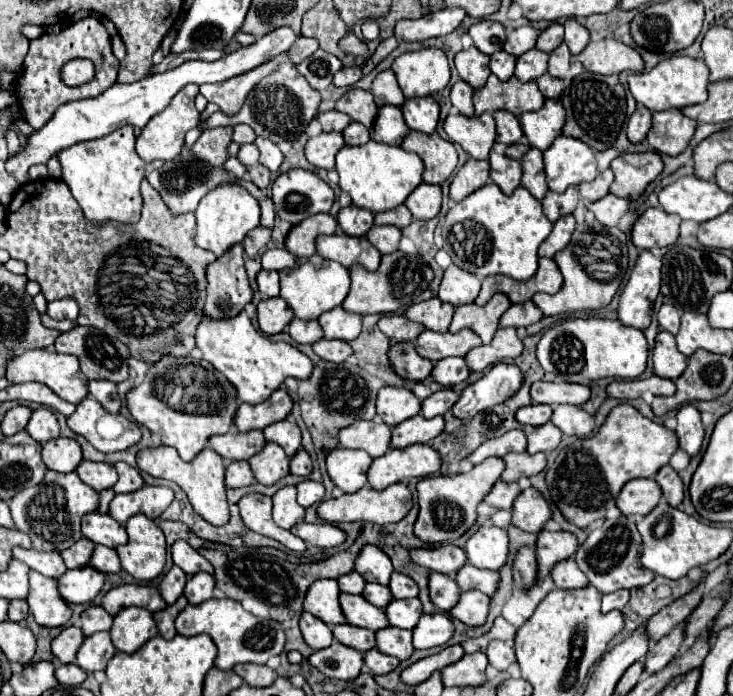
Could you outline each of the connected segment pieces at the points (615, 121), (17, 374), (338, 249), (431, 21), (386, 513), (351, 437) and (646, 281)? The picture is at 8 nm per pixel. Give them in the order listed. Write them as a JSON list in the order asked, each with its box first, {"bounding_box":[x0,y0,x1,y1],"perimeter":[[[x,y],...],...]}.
[{"bounding_box":[561,70,625,150],"perimeter":[[[583,70],[577,78],[571,80],[571,84],[565,88],[561,102],[567,110],[567,122],[563,126],[563,134],[583,140],[593,150],[607,150],[615,144],[621,126],[625,122],[625,90],[619,84],[617,76],[601,76]]]},{"bounding_box":[5,350,89,404],"perimeter":[[[25,350],[23,354],[13,354],[7,360],[7,368],[5,368],[5,378],[9,382],[43,382],[47,384],[53,392],[57,392],[63,400],[71,402],[71,404],[79,404],[89,392],[87,392],[87,382],[81,376],[79,370],[79,362],[75,360],[75,356],[67,356],[67,354],[59,354],[59,352],[51,352],[51,350]]]},{"bounding_box":[317,232,381,270],"perimeter":[[[343,232],[331,236],[319,236],[317,254],[323,256],[325,260],[335,260],[347,268],[353,264],[361,264],[367,270],[377,270],[381,262],[379,250],[365,236],[351,238]]]},{"bounding_box":[395,8,465,42],"perimeter":[[[445,8],[421,16],[419,20],[399,20],[399,24],[395,26],[395,38],[407,42],[415,40],[423,42],[435,36],[447,36],[461,24],[463,18],[465,18],[463,8]]]},{"bounding_box":[317,484,413,526],"perimeter":[[[393,484],[385,490],[373,490],[373,488],[361,488],[355,494],[343,494],[339,498],[329,498],[319,502],[317,508],[317,516],[325,522],[331,524],[339,524],[339,522],[373,522],[379,526],[385,524],[393,524],[399,522],[401,518],[405,518],[405,514],[411,510],[413,502],[411,502],[411,492],[405,484]]]},{"bounding_box":[337,420,391,458],"perimeter":[[[359,420],[347,428],[341,428],[337,438],[343,448],[365,450],[369,456],[377,458],[389,450],[391,428],[385,422]]]},{"bounding_box":[619,250,661,330],"perimeter":[[[643,250],[631,270],[629,282],[621,292],[619,320],[627,326],[645,330],[651,324],[653,302],[661,284],[661,260],[649,250]]]}]

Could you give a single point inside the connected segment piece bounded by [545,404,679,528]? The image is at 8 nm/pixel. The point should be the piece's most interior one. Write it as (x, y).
(584, 481)

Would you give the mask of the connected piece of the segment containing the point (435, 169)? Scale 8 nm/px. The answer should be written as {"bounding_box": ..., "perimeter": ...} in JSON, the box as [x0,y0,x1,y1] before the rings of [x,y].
{"bounding_box":[403,130,457,184],"perimeter":[[[411,130],[403,144],[403,150],[415,152],[421,160],[425,156],[425,182],[427,184],[443,184],[457,166],[457,150],[453,142],[443,140],[437,132],[435,134],[421,134]]]}

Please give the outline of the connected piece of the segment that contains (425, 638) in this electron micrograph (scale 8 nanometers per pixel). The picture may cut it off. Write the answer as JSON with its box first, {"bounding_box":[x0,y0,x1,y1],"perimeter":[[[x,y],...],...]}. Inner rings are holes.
{"bounding_box":[413,614,453,648],"perimeter":[[[423,614],[413,628],[413,646],[415,648],[433,648],[445,644],[453,634],[453,624],[447,614]]]}

